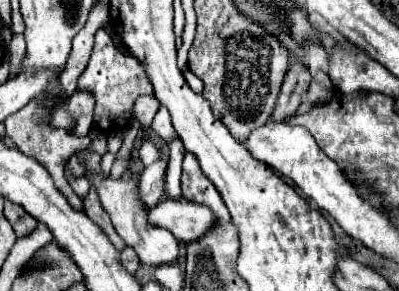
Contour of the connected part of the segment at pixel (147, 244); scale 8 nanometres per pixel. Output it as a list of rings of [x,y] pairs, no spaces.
[[[78,150],[76,156],[80,158],[80,162],[84,164],[86,172],[90,172],[94,176],[92,180],[92,186],[96,188],[98,192],[98,198],[100,198],[100,204],[102,208],[108,212],[110,220],[112,220],[112,226],[114,230],[118,232],[118,236],[130,246],[136,250],[140,262],[148,264],[148,266],[162,266],[162,264],[174,264],[176,258],[178,258],[178,240],[166,230],[166,228],[158,228],[158,226],[152,226],[148,222],[148,208],[140,202],[140,196],[138,196],[138,182],[134,180],[134,176],[130,172],[122,174],[118,180],[112,180],[110,176],[104,176],[100,172],[100,160],[102,156],[98,152],[90,152],[90,150]]]

